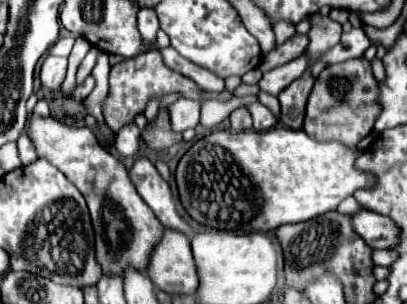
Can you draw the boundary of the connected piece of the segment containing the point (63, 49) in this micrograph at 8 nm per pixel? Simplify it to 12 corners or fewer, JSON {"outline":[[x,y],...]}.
{"outline":[[73,35],[61,37],[49,55],[69,57],[75,43]]}

